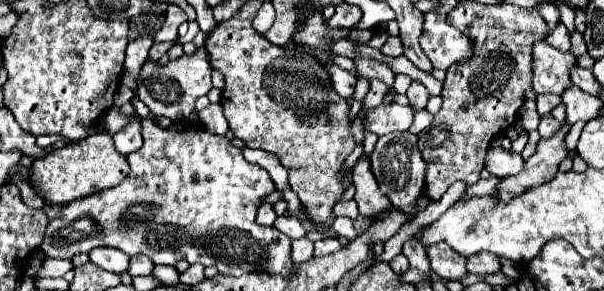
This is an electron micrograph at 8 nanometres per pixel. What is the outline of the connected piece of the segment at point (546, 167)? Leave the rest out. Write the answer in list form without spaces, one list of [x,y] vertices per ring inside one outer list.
[[[565,125],[555,137],[541,139],[535,155],[527,159],[523,173],[503,179],[497,187],[497,193],[503,193],[503,197],[511,197],[511,193],[523,193],[523,189],[549,181],[553,173],[557,173],[559,163],[567,157],[567,149],[563,143],[563,137],[567,131],[569,127]]]

